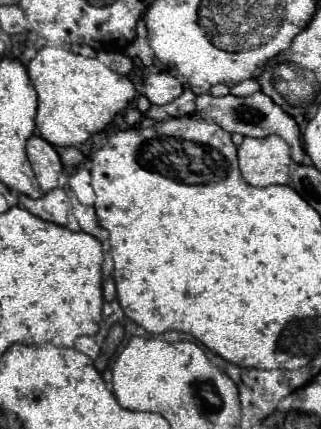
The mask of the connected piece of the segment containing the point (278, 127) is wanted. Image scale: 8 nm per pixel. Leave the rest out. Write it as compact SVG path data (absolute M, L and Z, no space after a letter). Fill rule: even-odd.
M254 92L246 98L238 98L238 96L212 96L212 94L200 94L196 96L196 116L204 118L204 120L212 120L216 124L220 124L220 128L224 128L226 132L238 132L242 136L248 138L266 138L270 134L278 134L282 136L290 146L292 146L292 160L294 164L304 164L304 148L300 144L299 126L288 114L282 112L280 106L276 106L268 96L264 96L262 92Z

